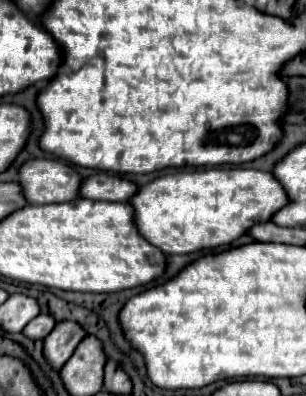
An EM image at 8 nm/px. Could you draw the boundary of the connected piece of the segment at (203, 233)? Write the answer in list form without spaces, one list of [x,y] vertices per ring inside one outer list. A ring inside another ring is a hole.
[[[204,169],[204,171],[176,171],[154,179],[140,187],[130,201],[136,209],[136,225],[146,241],[162,249],[166,255],[186,255],[204,249],[230,245],[258,223],[272,221],[274,213],[288,205],[288,195],[272,173],[258,169]]]

